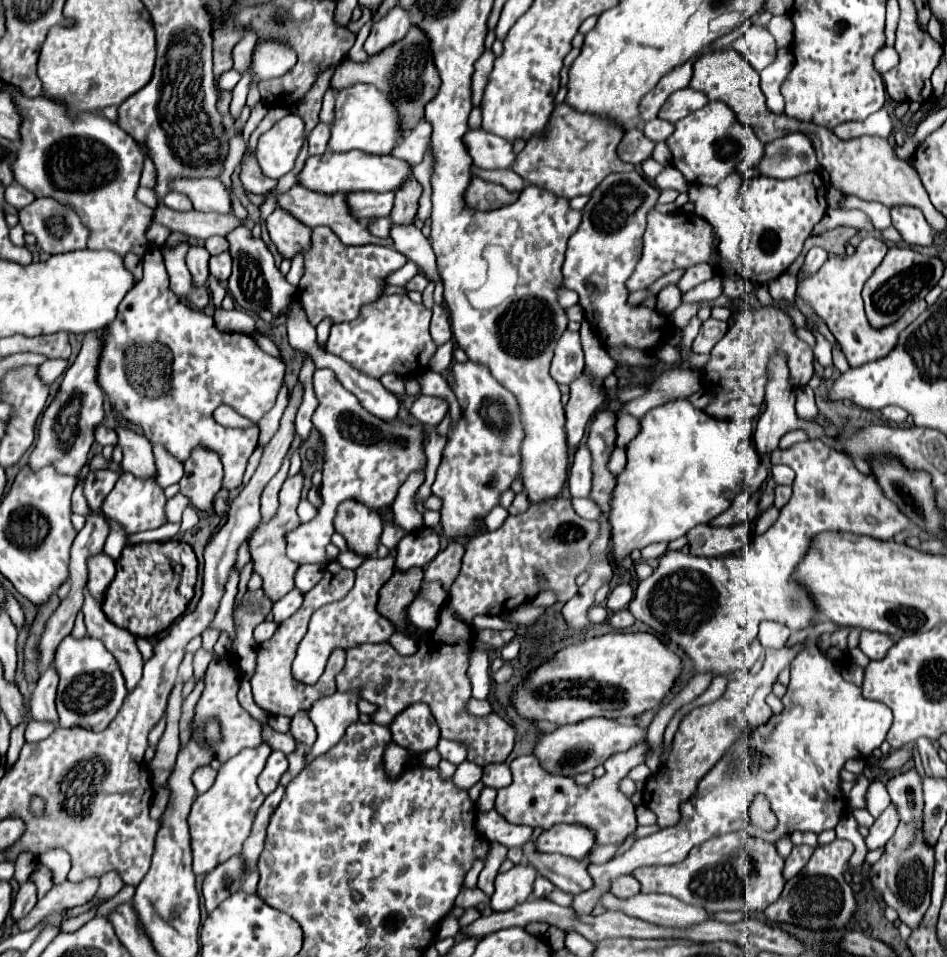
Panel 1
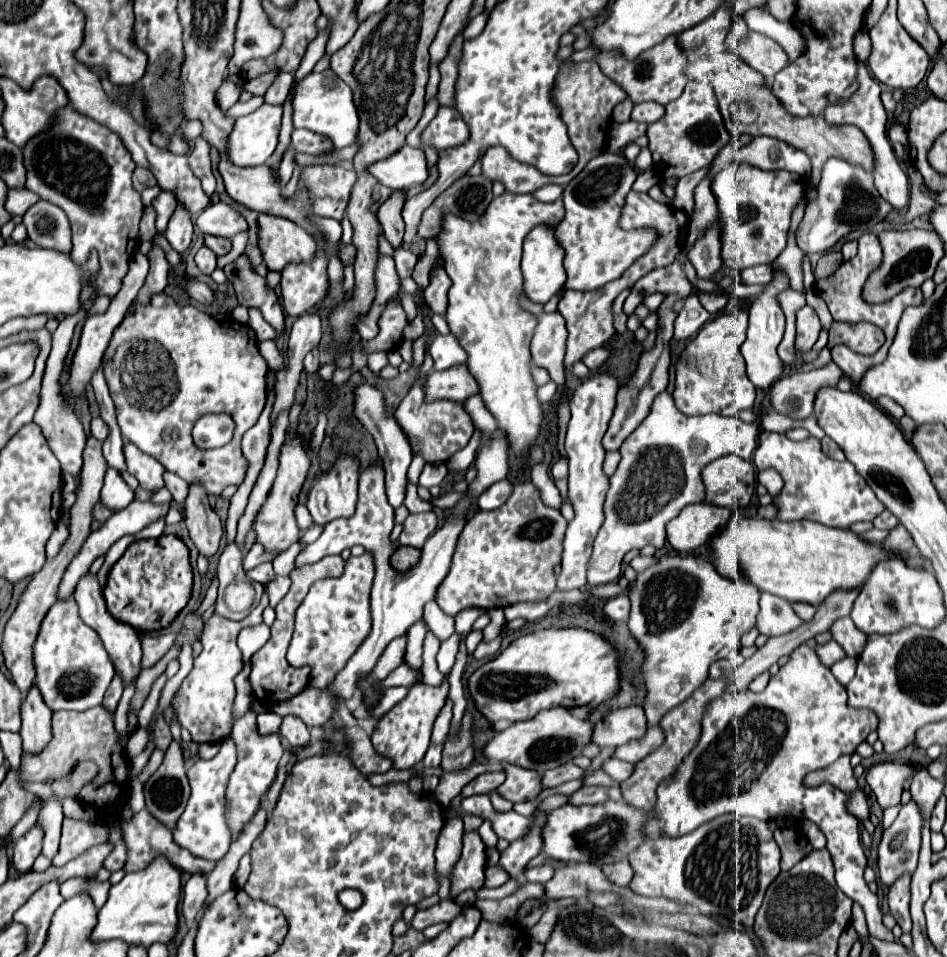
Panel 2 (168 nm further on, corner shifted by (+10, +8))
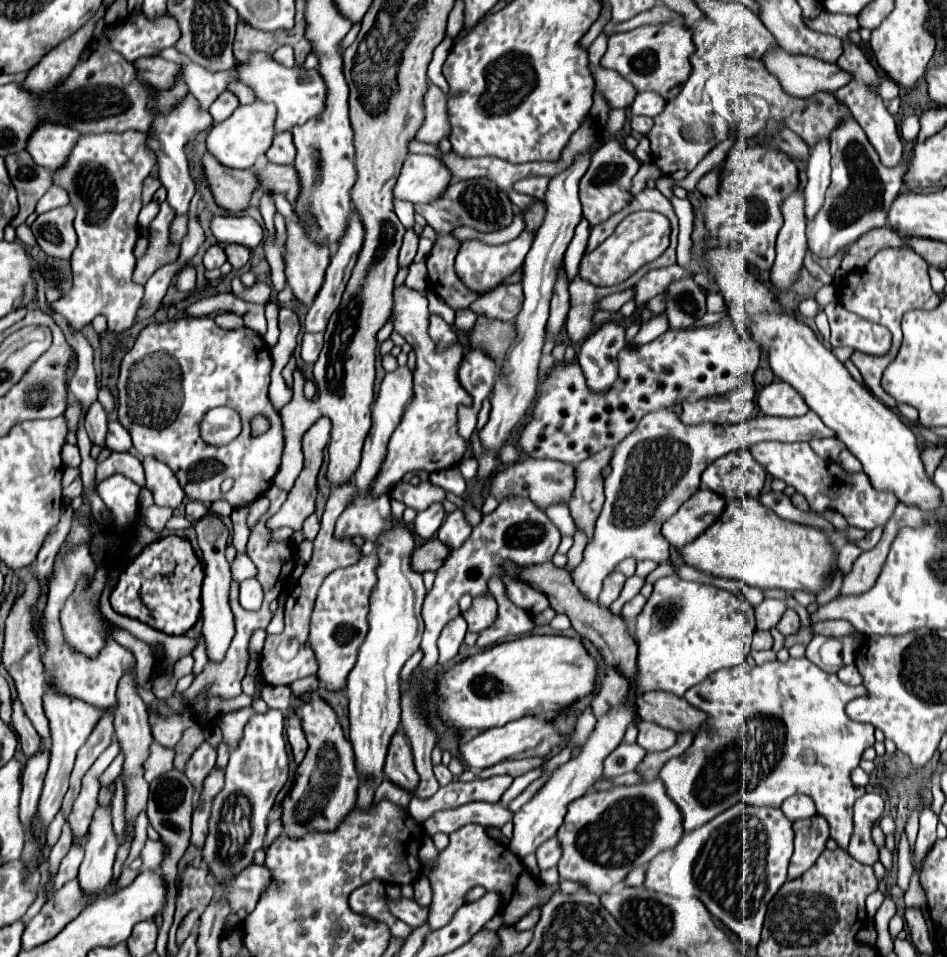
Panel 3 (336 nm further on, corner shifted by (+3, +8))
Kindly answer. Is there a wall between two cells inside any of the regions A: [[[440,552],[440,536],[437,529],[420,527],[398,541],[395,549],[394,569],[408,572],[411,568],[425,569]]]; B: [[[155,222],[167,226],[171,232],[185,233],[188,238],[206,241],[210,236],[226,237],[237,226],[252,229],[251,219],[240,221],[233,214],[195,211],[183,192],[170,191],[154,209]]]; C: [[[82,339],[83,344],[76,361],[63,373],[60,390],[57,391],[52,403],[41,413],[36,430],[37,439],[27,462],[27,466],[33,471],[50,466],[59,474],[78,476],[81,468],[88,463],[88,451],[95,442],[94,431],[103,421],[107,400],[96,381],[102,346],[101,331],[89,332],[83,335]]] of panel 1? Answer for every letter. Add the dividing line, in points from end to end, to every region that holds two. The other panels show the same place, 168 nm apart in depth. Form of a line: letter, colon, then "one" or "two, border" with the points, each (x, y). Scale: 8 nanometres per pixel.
A: one
B: two, border (162, 201), (167, 207), (171, 207), (174, 210), (192, 209)
C: one

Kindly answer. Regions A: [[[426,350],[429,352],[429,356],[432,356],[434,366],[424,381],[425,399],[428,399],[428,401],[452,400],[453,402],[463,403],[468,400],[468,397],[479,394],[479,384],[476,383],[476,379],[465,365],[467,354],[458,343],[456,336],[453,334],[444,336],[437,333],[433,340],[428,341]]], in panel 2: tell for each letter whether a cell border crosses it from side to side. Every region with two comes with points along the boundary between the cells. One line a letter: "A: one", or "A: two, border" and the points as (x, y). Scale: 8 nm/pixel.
A: two, border (464, 364), (458, 363), (442, 370), (433, 369)

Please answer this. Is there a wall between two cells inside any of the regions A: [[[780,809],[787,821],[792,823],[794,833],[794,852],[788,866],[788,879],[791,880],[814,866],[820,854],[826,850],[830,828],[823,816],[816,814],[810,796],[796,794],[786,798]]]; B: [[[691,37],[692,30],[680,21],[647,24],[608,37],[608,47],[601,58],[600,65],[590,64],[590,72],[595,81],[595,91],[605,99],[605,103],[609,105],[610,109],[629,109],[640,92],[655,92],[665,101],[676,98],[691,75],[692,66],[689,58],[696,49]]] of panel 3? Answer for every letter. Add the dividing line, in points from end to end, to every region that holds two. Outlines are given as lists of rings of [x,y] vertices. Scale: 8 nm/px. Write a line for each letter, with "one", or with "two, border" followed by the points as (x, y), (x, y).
A: two, border (815, 812), (809, 818), (798, 819), (792, 823)
B: two, border (600, 65), (617, 71), (636, 89), (637, 93)

